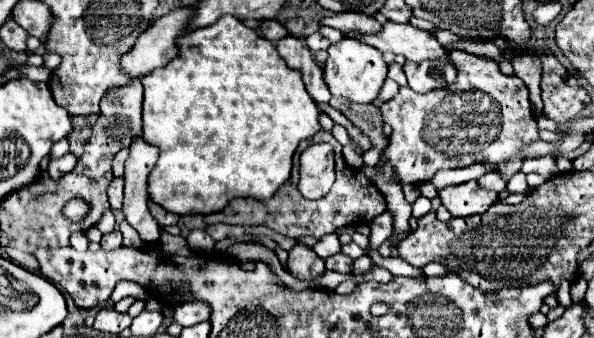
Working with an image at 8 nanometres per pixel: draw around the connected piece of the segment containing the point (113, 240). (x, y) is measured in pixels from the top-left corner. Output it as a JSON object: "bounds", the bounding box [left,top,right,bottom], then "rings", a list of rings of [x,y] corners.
{"bounds":[100,230,122,251],"rings":[[[114,230],[114,232],[110,232],[110,234],[104,234],[102,240],[100,240],[100,246],[102,246],[102,250],[105,251],[120,248],[120,246],[122,246],[122,232],[120,232],[120,230]]]}

